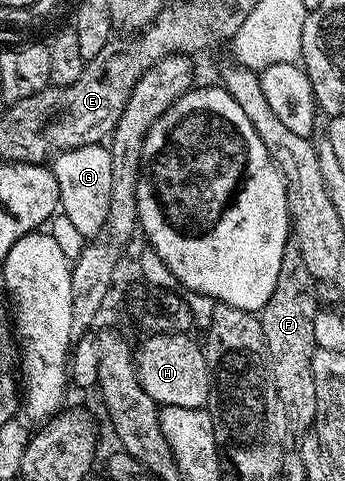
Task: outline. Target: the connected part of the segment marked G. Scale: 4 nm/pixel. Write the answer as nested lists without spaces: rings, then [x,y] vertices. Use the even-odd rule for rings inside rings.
[[[106,144],[86,145],[56,153],[50,162],[51,174],[57,179],[62,216],[68,217],[85,239],[95,238],[109,214],[112,190],[111,151]]]

